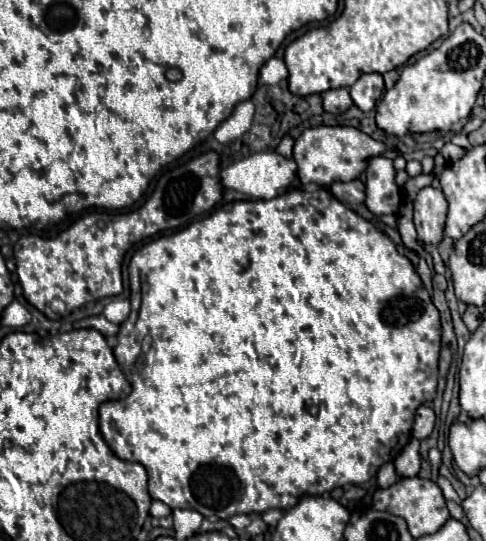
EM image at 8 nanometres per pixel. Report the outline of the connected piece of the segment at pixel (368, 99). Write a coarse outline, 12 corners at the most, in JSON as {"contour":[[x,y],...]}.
{"contour":[[362,75],[352,87],[350,97],[362,111],[376,107],[384,91],[382,75]]}

